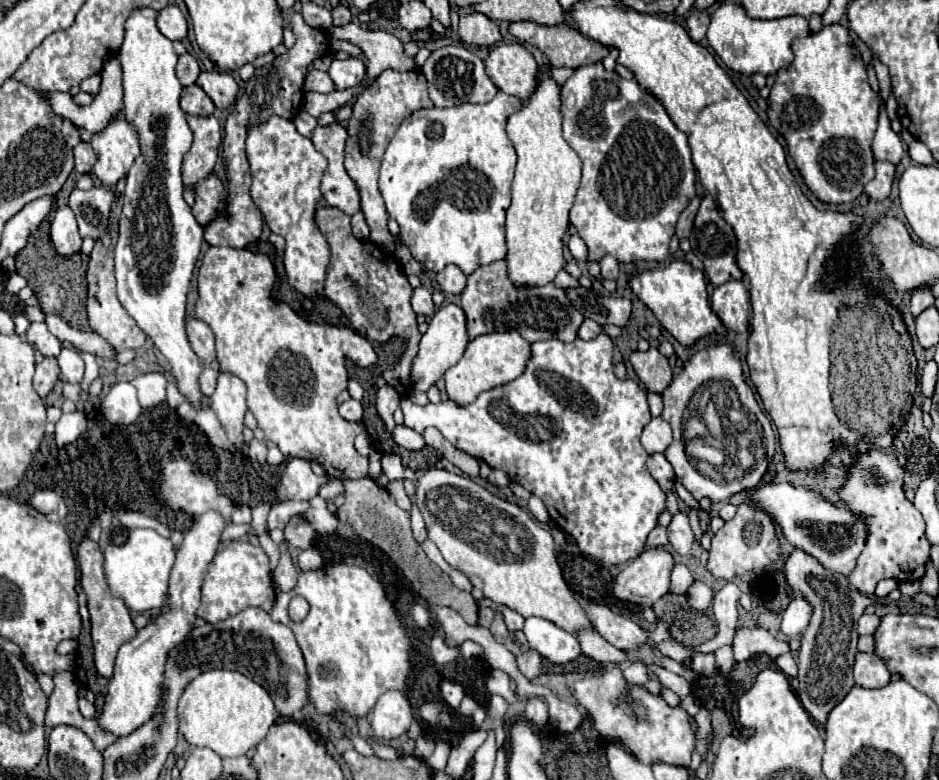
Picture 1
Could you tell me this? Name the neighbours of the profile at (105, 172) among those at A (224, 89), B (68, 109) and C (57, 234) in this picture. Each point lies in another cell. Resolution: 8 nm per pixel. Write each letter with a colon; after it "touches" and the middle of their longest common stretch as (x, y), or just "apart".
A: apart
B: touches (107, 125)
C: apart

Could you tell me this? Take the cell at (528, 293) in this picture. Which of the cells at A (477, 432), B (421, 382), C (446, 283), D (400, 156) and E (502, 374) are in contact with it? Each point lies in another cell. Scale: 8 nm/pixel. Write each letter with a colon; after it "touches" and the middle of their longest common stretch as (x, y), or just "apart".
A: touches (554, 339)
B: touches (466, 318)
C: touches (464, 286)
D: touches (486, 264)
E: touches (502, 331)

